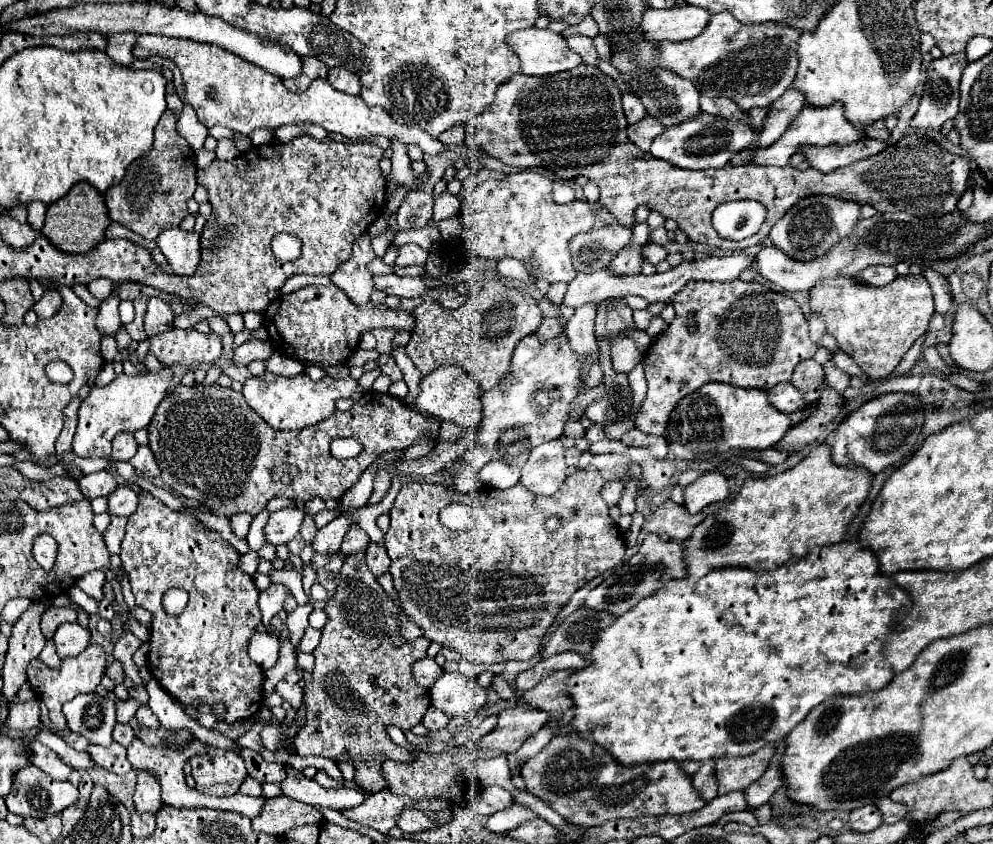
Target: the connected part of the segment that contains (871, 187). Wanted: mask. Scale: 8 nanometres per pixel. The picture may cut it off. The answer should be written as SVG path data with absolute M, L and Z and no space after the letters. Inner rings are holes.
M578 65L576 69L556 73L552 77L528 77L524 73L516 73L512 81L506 81L496 91L496 99L484 113L474 117L466 123L466 145L468 147L480 147L488 155L500 159L506 165L512 167L546 167L560 179L568 181L578 175L588 177L598 189L600 189L600 203L606 207L620 225L632 227L632 213L638 205L648 205L652 211L658 211L666 219L674 219L680 229L684 229L694 243L706 243L712 247L720 247L726 251L740 251L752 245L762 243L768 237L768 231L772 225L784 217L784 213L796 205L796 201L810 197L810 195L832 195L842 197L846 201L856 201L860 205L872 205L880 213L896 213L906 211L916 217L942 217L956 209L958 197L968 189L968 177L970 177L970 159L948 153L938 143L930 141L924 135L910 133L902 137L896 145L888 145L878 155L872 155L864 161L856 161L848 167L840 167L830 173L822 173L818 169L808 167L806 171L800 171L796 167L760 167L760 165L740 165L740 167L728 167L728 169L706 169L706 171L688 171L678 169L674 165L668 165L666 161L660 161L632 145L626 135L628 121L622 113L622 93L612 77L602 73L594 65ZM736 199L754 199L760 201L768 215L766 221L770 225L762 225L756 234L748 237L740 243L726 241L718 237L718 233L712 227L712 211L718 207L718 203L736 201Z

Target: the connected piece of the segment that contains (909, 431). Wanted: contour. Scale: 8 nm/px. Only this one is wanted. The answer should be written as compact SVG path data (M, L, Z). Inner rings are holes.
M884 393L878 395L870 401L866 401L862 407L858 407L856 411L852 411L834 431L834 441L832 441L832 459L836 461L836 465L860 465L866 467L870 473L880 473L886 467L902 461L912 447L916 445L922 427L924 427L924 419L926 419L926 409L920 405L918 395L912 393Z

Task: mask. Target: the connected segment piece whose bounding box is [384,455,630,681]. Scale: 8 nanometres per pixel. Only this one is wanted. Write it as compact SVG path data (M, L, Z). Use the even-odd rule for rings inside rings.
M596 455L594 459L592 459L592 463L584 469L584 471L576 471L574 475L570 475L566 481L564 481L564 485L562 485L562 489L560 491L556 491L554 495L550 495L550 497L540 497L540 495L532 495L530 491L526 491L522 485L516 485L516 487L512 487L512 489L506 489L506 491L502 491L502 489L492 489L492 487L486 487L486 489L482 489L482 491L476 491L476 493L460 493L460 491L454 491L454 489L446 489L444 485L438 485L438 483L410 483L410 485L406 485L404 489L400 489L400 493L398 493L398 497L394 499L394 503L392 503L392 509L390 509L390 529L386 531L386 535L384 535L384 543L386 543L386 549L388 549L388 555L390 555L390 559L392 559L392 563L390 563L390 575L392 575L392 579L394 579L394 589L398 591L398 603L400 603L400 607L404 609L404 613L410 617L410 621L414 621L418 627L420 627L420 631L422 631L422 635L424 637L428 637L430 641L434 641L434 643L440 643L440 645L444 645L444 647L450 647L454 651L458 651L460 653L461 658L458 663L462 663L462 671L448 671L448 672L458 672L464 673L464 675L468 675L470 679L476 679L478 681L478 677L481 673L487 671L486 666L497 663L508 663L508 661L528 661L530 657L534 657L538 651L540 651L540 645L542 645L542 639L544 639L544 635L546 635L546 631L550 629L550 625L554 623L554 619L556 619L556 615L560 613L560 609L570 601L570 597L580 589L580 587L584 587L590 579L594 579L594 577L598 577L598 575L602 575L604 571L608 571L608 569L614 569L616 565L620 565L622 563L622 557L624 557L624 549L626 549L626 543L624 543L624 539L622 539L622 533L620 533L620 529L618 529L618 525L610 519L610 515L608 515L608 505L602 501L602 497L600 497L600 489L602 489L602 485L604 483L608 483L608 481L614 481L614 477L618 477L616 473L626 473L628 471L628 465L630 465L630 459L628 457L622 457L622 455ZM450 503L464 503L464 505L470 505L472 509L476 509L474 511L474 517L472 517L472 523L470 523L470 527L468 529L464 529L464 531L452 531L452 529L448 529L448 527L444 527L442 523L440 523L440 519L438 519L438 513L440 513L440 509L444 509L446 505L450 505ZM550 515L558 515L558 517L562 517L562 527L558 529L558 531L554 531L554 533L548 533L544 527L542 527L542 523L544 523L544 519L546 517L550 517Z

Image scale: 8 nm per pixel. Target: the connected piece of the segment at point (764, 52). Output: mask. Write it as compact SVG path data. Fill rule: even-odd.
M730 13L712 15L708 27L694 39L660 45L660 65L690 79L710 97L728 97L740 109L768 107L796 81L798 29L780 23L740 25Z

